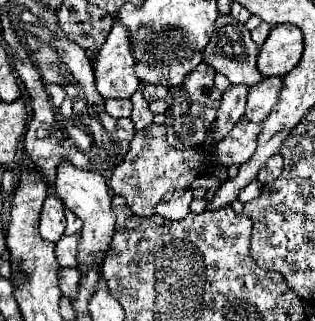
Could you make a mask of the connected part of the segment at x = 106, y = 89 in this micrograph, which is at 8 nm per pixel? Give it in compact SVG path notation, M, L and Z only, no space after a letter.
M115 21L107 41L93 63L95 89L103 99L129 99L139 89L135 59L125 25Z

